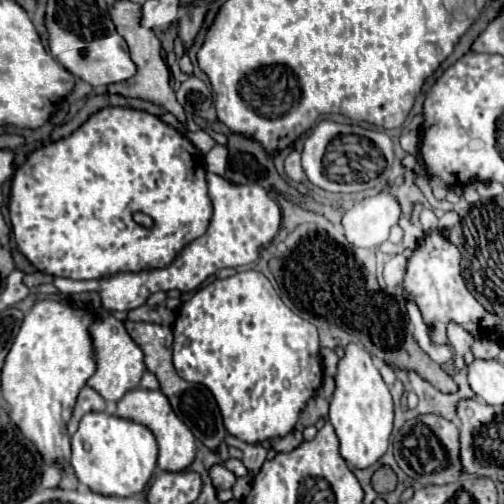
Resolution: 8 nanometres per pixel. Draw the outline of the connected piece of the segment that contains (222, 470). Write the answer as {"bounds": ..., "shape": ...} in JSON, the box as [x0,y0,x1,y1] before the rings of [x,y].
{"bounds":[211,466,237,490],"shape":[[[213,466],[211,468],[211,480],[213,480],[213,486],[215,488],[223,488],[223,490],[231,490],[237,482],[235,474],[231,470],[227,470],[225,466]]]}

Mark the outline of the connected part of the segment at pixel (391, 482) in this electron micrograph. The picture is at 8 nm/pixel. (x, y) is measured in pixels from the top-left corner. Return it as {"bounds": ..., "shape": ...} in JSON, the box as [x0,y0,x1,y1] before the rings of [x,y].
{"bounds":[371,466,397,494],"shape":[[[381,466],[381,468],[373,474],[371,486],[373,486],[373,490],[379,492],[379,494],[391,492],[391,490],[395,490],[395,486],[397,486],[397,476],[393,474],[393,470],[391,470],[389,466]]]}

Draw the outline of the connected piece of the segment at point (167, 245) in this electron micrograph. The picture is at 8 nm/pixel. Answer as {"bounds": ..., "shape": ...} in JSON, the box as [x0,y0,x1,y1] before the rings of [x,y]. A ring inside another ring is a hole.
{"bounds":[9,106,213,280],"shape":[[[119,106],[101,108],[69,138],[63,138],[59,142],[53,142],[53,144],[33,150],[27,156],[25,164],[17,168],[17,172],[13,176],[11,200],[9,200],[9,218],[11,218],[11,228],[13,228],[17,248],[39,272],[45,272],[51,276],[65,276],[65,278],[73,278],[73,280],[99,280],[99,278],[115,276],[121,272],[137,274],[143,270],[167,268],[185,246],[189,246],[191,242],[195,242],[197,238],[201,238],[207,232],[207,226],[209,226],[211,214],[213,214],[213,206],[211,206],[211,198],[207,194],[207,178],[205,176],[207,176],[207,168],[205,168],[205,160],[203,160],[201,152],[181,132],[177,132],[173,126],[165,124],[161,118],[157,118],[149,112],[143,112],[143,110],[133,110],[133,108],[119,108]],[[135,210],[151,216],[153,228],[143,228],[137,222],[133,222]]]}

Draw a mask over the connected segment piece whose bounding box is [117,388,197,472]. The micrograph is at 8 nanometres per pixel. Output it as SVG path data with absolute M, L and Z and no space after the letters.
M135 388L131 392L127 392L119 402L117 402L117 416L133 420L137 424L147 426L153 436L157 438L159 444L159 460L157 466L165 472L183 472L185 468L189 468L195 462L197 456L197 442L195 436L191 434L191 430L175 416L175 412L171 410L165 394L161 390L145 390L145 388Z

